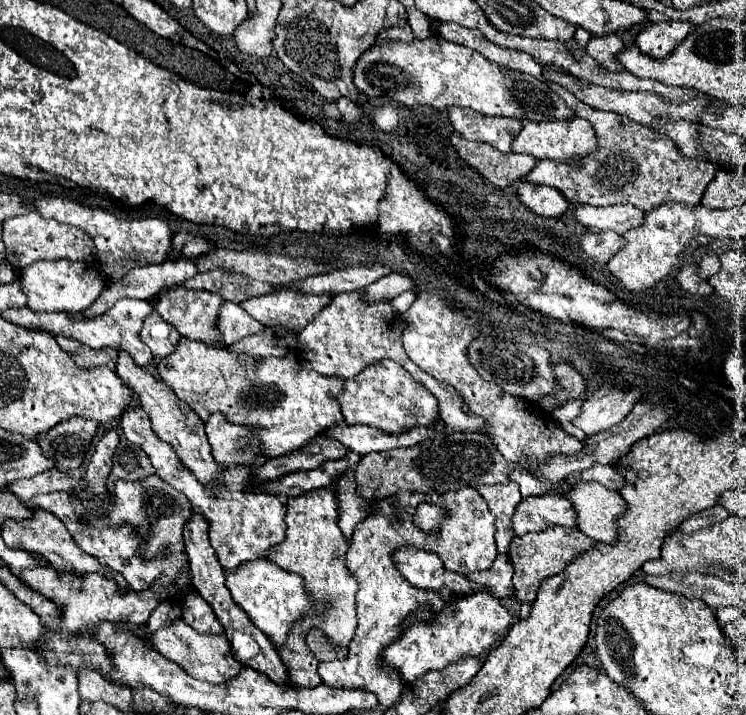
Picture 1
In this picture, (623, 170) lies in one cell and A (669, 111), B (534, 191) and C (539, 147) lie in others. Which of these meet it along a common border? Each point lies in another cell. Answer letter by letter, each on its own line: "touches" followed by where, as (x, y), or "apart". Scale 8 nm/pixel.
A: touches (597, 108)
B: touches (550, 186)
C: touches (584, 155)

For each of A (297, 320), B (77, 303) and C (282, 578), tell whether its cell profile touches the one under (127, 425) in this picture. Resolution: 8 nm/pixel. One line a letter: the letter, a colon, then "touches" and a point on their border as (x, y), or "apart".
A: apart
B: apart
C: touches (244, 563)

